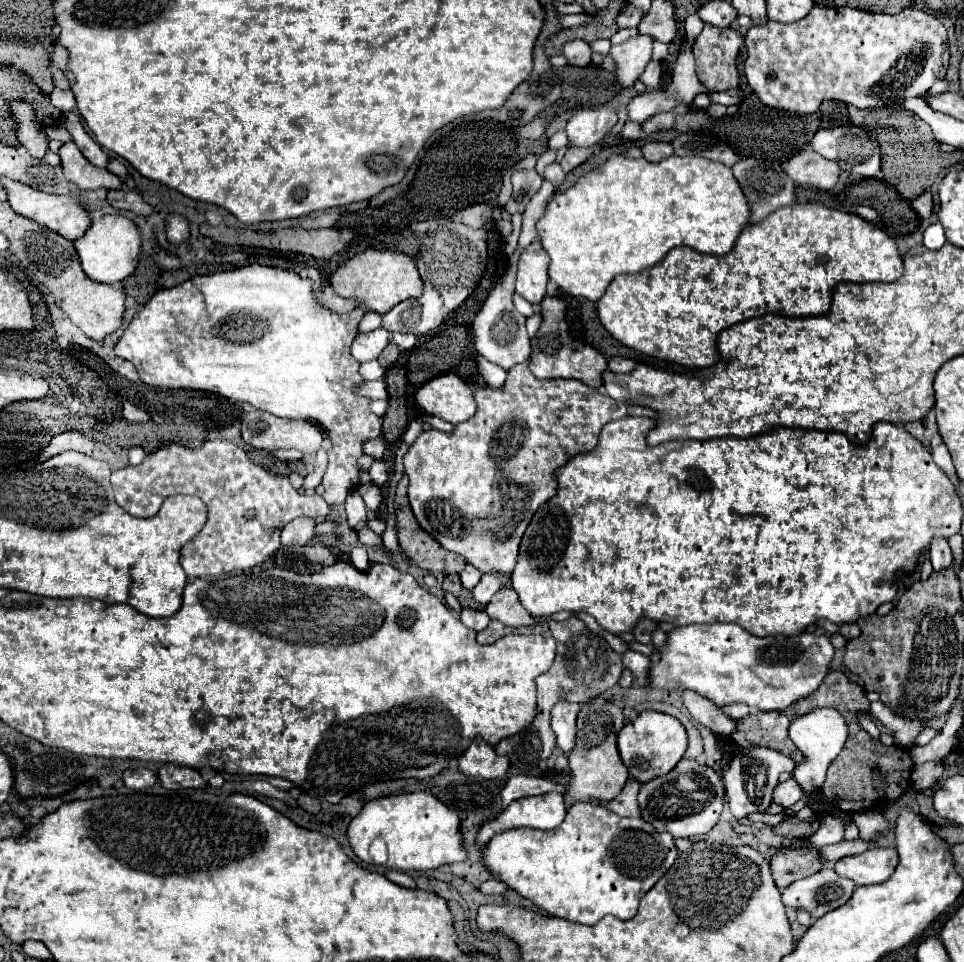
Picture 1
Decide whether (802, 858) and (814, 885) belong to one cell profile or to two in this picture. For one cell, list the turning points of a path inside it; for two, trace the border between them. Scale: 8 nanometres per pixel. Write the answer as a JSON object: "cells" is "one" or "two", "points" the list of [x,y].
{"cells":"two","points":[[782,891],[787,886],[793,884],[793,882],[808,878],[829,864]]}

